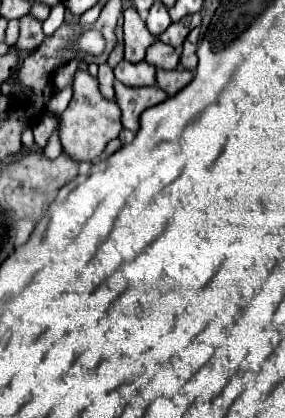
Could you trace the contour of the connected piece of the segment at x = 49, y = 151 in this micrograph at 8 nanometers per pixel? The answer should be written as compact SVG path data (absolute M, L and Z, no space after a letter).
M57 125L55 133L51 135L51 139L49 139L49 143L45 145L45 149L43 149L43 151L45 151L45 155L47 155L49 159L55 159L55 155L63 151L63 147L61 147L61 141L59 141L59 125Z

